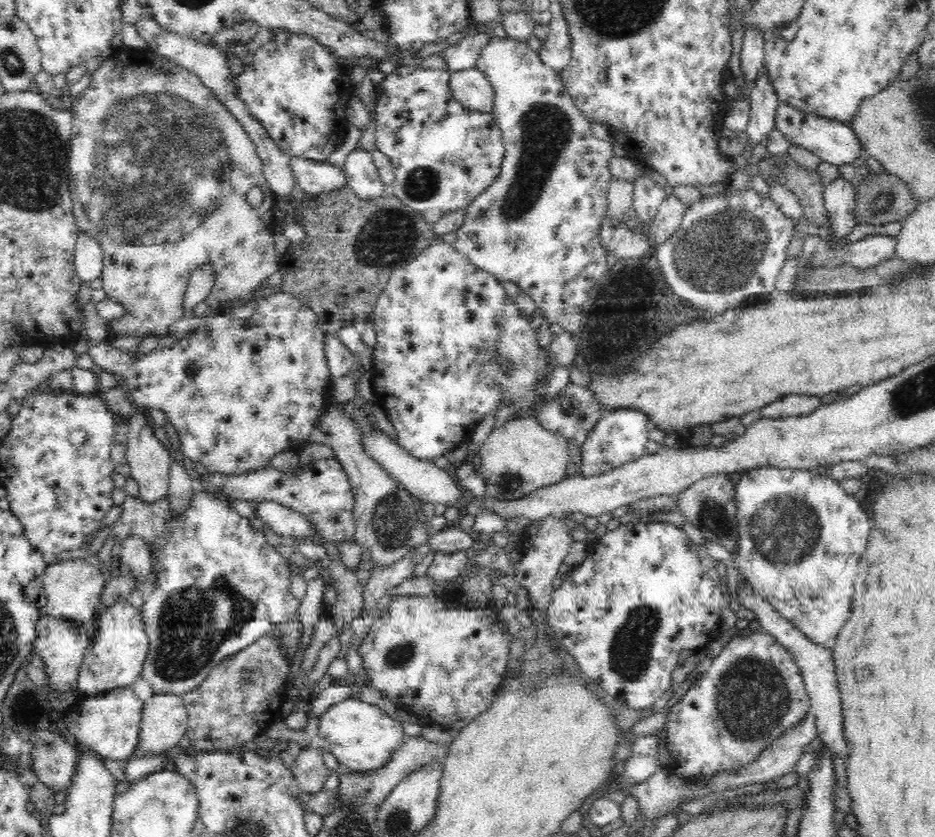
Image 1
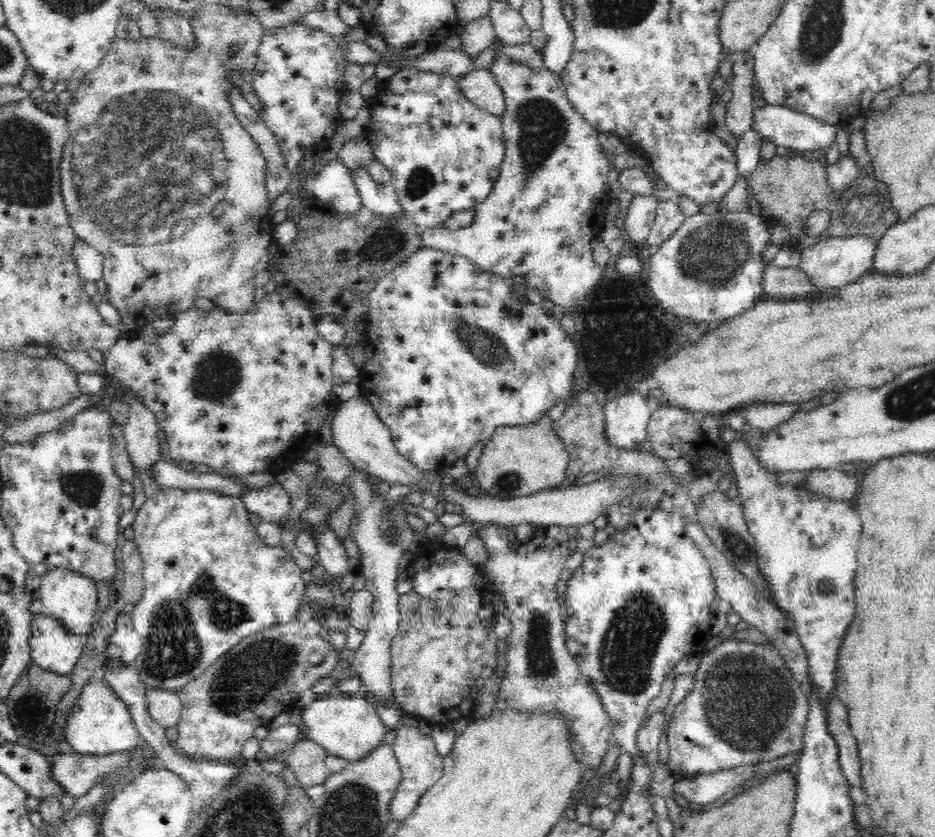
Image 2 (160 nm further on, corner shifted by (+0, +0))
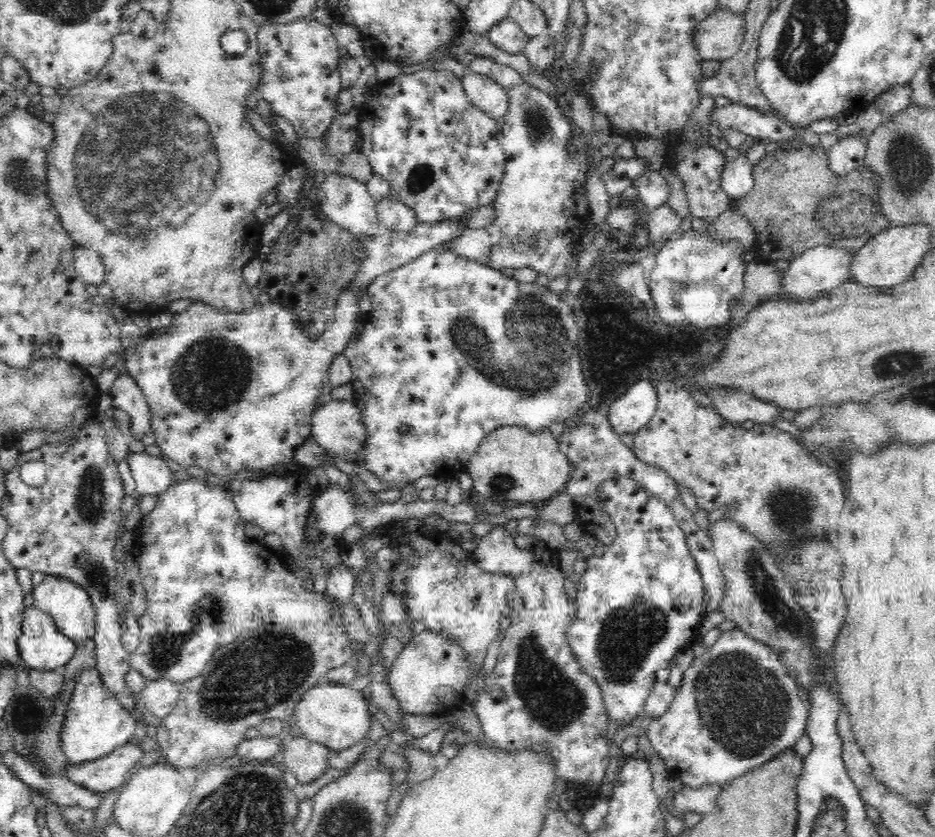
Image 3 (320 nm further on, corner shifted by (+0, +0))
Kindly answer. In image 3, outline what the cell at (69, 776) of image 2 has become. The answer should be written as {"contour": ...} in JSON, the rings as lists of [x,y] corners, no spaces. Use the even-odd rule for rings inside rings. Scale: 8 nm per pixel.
{"contour":[[[126,744],[117,746],[110,754],[92,762],[66,766],[67,777],[93,793],[105,796],[120,788],[127,781],[130,770],[142,760],[144,750],[140,745]]]}

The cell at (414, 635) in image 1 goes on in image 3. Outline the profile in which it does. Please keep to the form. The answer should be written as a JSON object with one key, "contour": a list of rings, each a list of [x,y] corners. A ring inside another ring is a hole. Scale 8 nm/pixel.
{"contour":[[[418,629],[391,666],[389,685],[400,708],[408,714],[445,715],[462,700],[464,686],[474,677],[474,669],[462,647],[453,639]]]}

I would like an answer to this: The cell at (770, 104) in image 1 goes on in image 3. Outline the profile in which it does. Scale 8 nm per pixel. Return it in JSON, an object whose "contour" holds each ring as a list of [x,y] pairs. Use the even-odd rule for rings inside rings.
{"contour":[[[743,153],[733,161],[724,164],[720,172],[720,186],[726,191],[730,202],[741,199],[753,189],[754,175],[752,172],[752,165]]]}

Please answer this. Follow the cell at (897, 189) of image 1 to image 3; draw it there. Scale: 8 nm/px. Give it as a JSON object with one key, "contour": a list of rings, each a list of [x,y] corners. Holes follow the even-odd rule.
{"contour":[[[800,127],[795,142],[787,145],[776,143],[774,151],[765,157],[753,168],[753,189],[741,199],[736,199],[729,206],[734,213],[744,217],[754,227],[753,251],[756,261],[775,263],[776,260],[788,262],[800,256],[815,245],[830,245],[831,247],[851,248],[860,250],[871,238],[880,231],[888,230],[891,226],[888,217],[880,210],[879,195],[876,191],[876,175],[865,165],[844,174],[841,178],[828,168],[827,150],[818,141],[818,132],[812,128]]]}

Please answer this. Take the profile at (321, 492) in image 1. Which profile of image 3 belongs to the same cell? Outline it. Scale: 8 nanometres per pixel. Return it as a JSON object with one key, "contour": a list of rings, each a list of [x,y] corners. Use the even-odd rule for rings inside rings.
{"contour":[[[143,449],[139,452],[128,450],[126,461],[137,486],[137,493],[159,495],[166,492],[172,482],[172,472],[164,457],[154,457]]]}

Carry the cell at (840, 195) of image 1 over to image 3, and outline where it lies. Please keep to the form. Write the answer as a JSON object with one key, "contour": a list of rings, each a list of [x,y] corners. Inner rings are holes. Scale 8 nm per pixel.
{"contour":[[[860,135],[839,137],[827,150],[828,168],[844,178],[844,174],[865,165],[868,141]]]}

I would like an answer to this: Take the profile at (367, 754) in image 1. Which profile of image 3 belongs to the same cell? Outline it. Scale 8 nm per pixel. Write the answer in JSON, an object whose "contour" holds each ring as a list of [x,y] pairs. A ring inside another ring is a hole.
{"contour":[[[326,681],[311,688],[302,697],[295,706],[292,721],[298,726],[300,734],[312,742],[319,742],[331,751],[344,750],[367,736],[370,730],[370,709],[371,706],[364,699],[361,690]]]}

